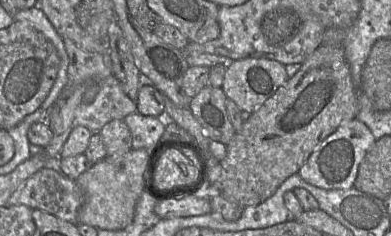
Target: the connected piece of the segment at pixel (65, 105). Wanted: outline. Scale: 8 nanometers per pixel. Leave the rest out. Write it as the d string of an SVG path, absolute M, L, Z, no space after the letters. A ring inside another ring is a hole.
M114 75L98 83L79 85L65 98L60 95L47 112L46 122L52 131L53 137L44 148L44 153L48 157L60 157L69 134L77 126L84 126L91 132L99 132L110 121L123 120L126 116L136 112L138 112L136 101L132 100L123 91L121 83Z

